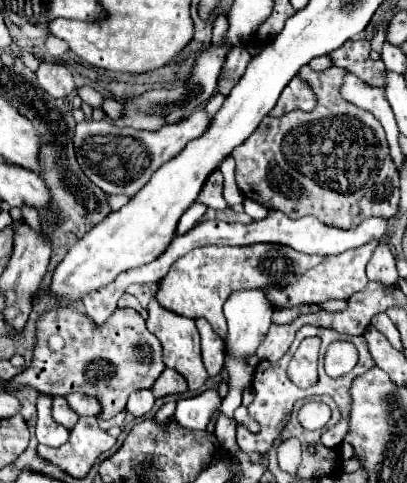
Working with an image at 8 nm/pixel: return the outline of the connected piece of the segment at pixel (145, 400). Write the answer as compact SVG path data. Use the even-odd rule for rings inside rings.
M141 389L141 391L135 391L133 395L129 395L127 411L133 417L143 417L143 415L147 415L153 409L153 403L155 403L153 393L149 389Z

